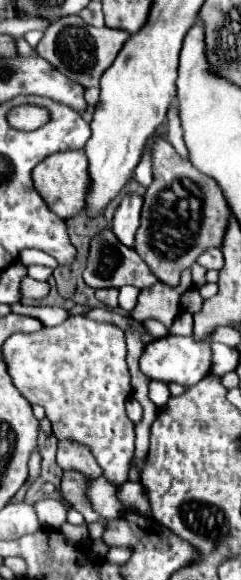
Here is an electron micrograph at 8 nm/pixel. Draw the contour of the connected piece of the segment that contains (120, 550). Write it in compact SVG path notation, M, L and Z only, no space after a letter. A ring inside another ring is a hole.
M111 547L105 559L111 563L123 564L131 557L131 549L125 547Z

